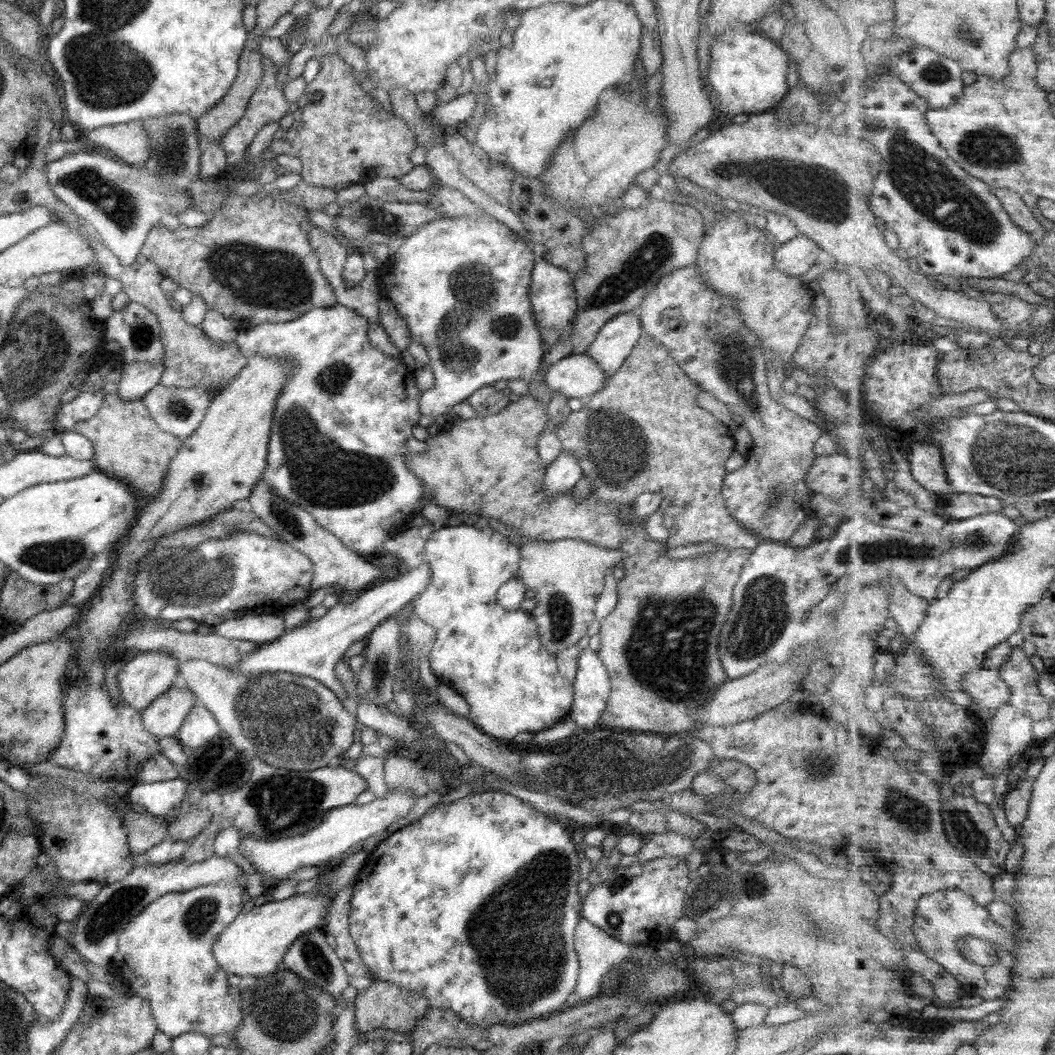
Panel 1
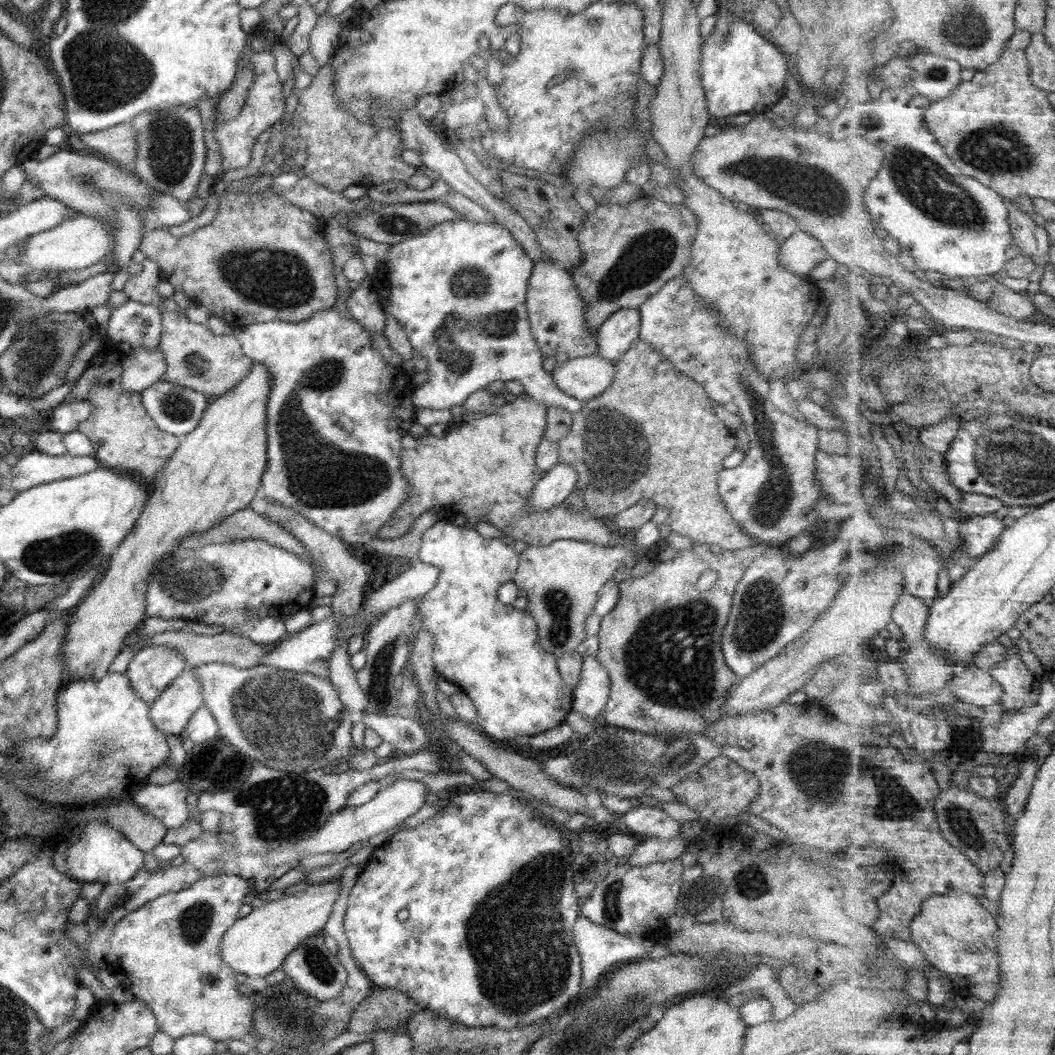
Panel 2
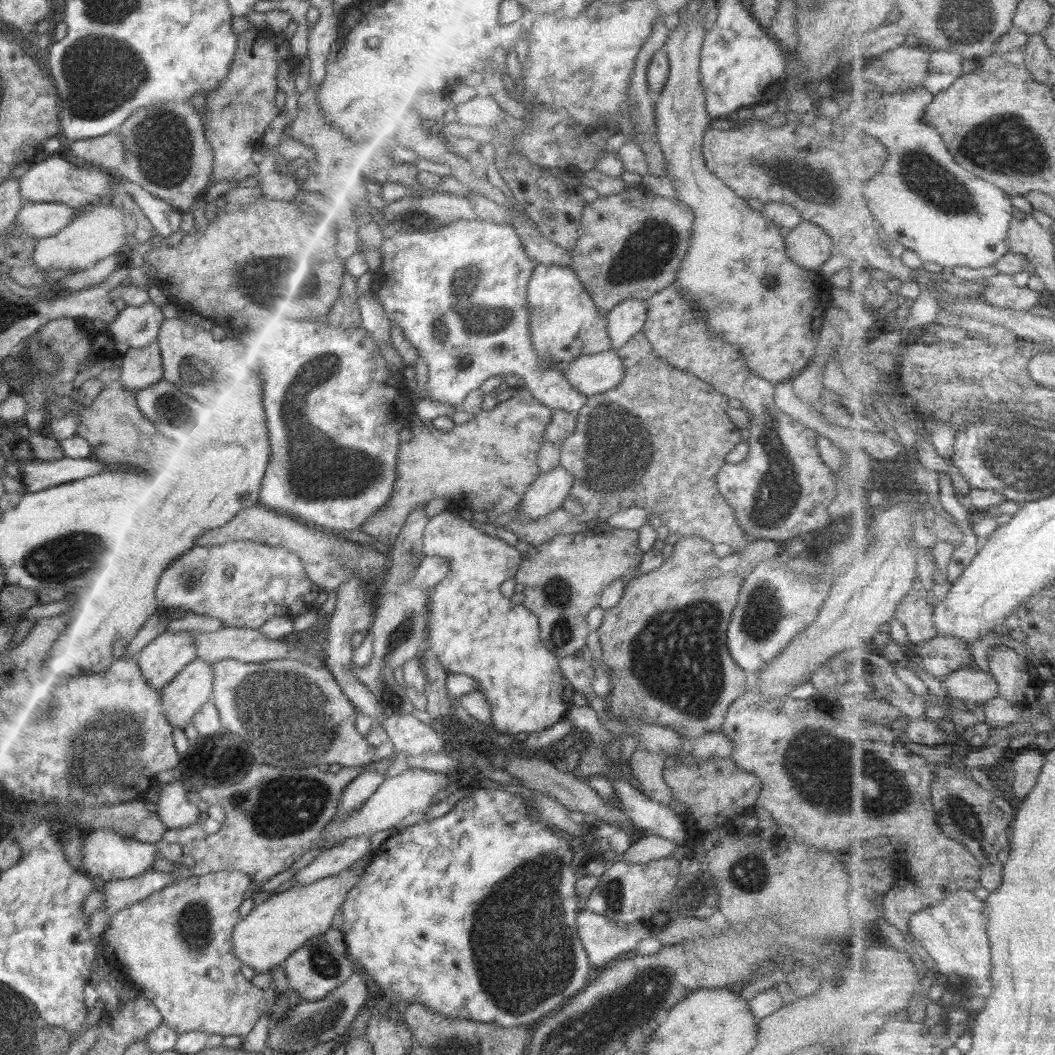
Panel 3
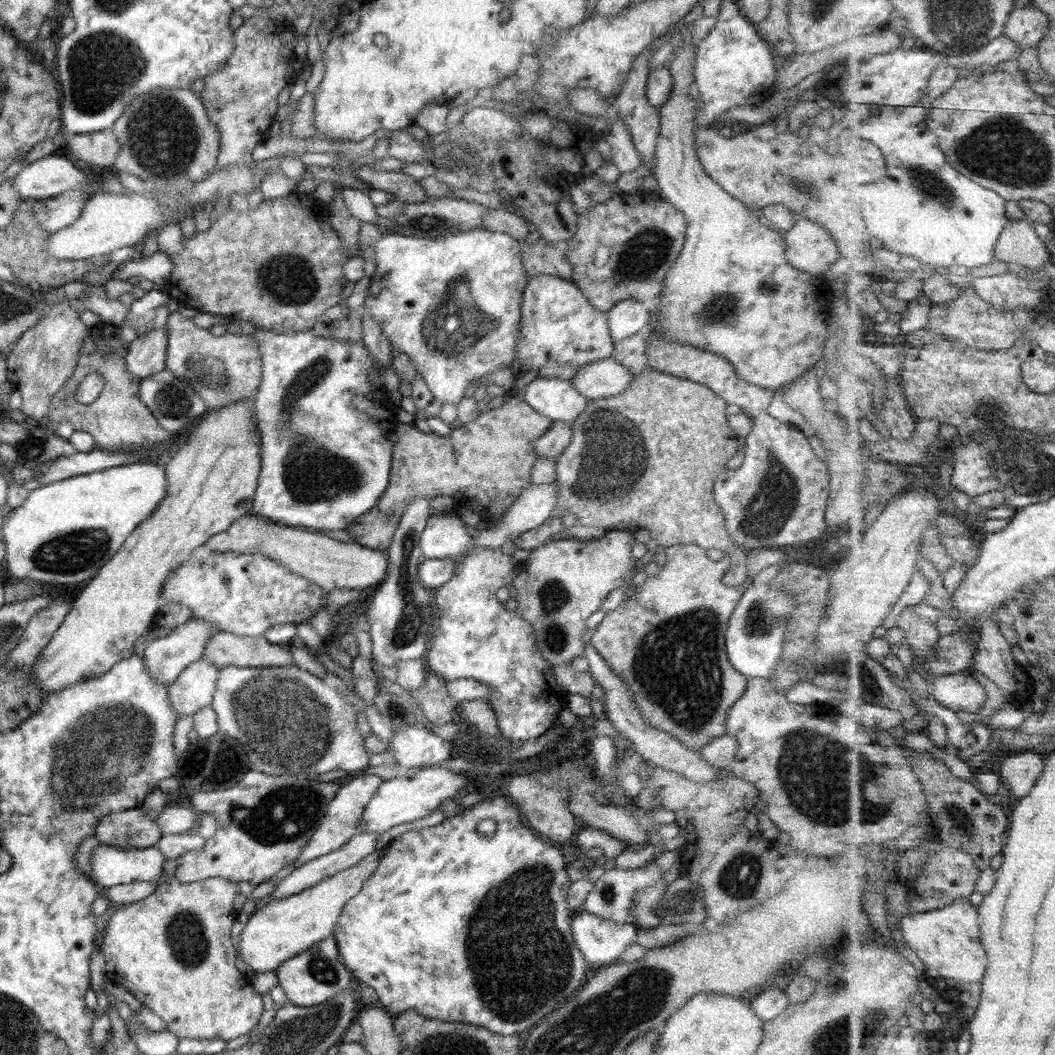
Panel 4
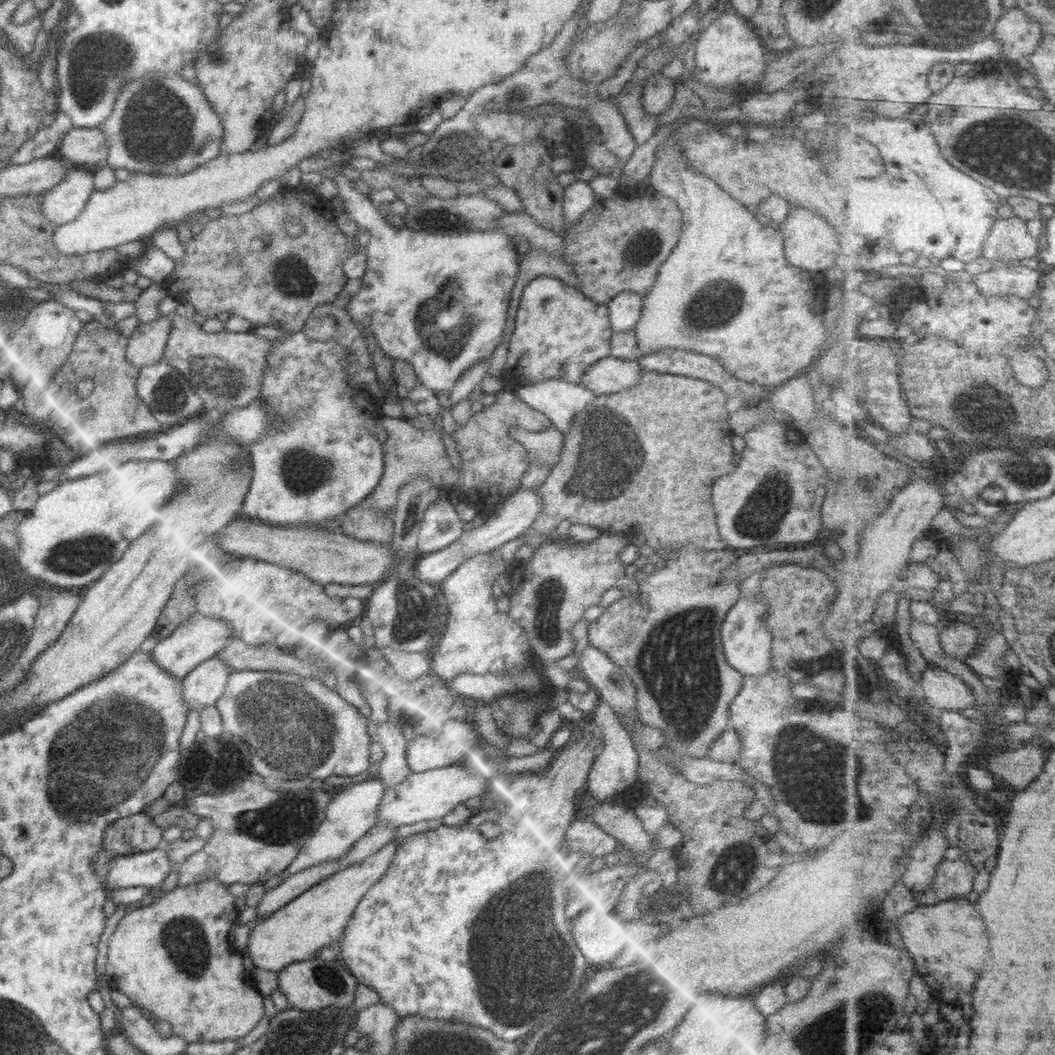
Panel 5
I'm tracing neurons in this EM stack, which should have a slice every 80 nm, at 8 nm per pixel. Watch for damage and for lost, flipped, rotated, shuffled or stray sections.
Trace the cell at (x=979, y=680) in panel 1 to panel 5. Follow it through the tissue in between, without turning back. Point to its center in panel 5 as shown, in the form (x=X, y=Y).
(x=944, y=692)

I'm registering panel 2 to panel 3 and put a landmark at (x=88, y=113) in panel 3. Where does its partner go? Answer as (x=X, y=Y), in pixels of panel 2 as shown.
(x=91, y=108)

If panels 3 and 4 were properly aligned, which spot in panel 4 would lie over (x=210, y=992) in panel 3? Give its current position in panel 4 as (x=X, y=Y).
(x=207, y=997)

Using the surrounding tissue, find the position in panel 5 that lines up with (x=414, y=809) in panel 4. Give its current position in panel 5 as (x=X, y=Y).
(x=418, y=812)

